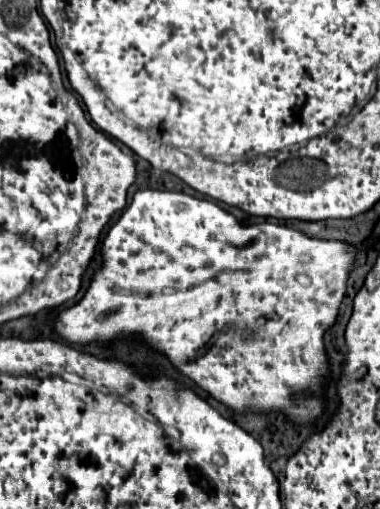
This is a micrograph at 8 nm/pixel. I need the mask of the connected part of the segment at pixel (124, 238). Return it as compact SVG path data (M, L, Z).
M139 190L135 192L131 204L125 208L121 218L115 222L115 226L109 228L103 246L101 246L103 266L93 274L93 280L79 304L73 308L61 312L61 316L55 320L55 330L69 340L71 344L91 344L91 342L103 342L107 344L115 336L123 334L139 334L149 346L163 352L175 368L179 368L187 378L195 380L203 390L207 390L213 398L219 402L231 406L237 412L243 412L245 408L253 410L283 410L293 422L305 424L313 418L319 418L325 410L325 400L317 394L303 396L303 390L319 390L329 366L327 366L327 352L323 344L323 334L329 326L335 324L339 304L345 296L345 280L353 268L355 260L355 248L347 246L343 242L333 240L315 240L305 236L299 230L279 226L279 224L241 224L237 218L223 208L219 208L215 202L201 200L195 196L187 196L183 192L169 192L169 190Z

